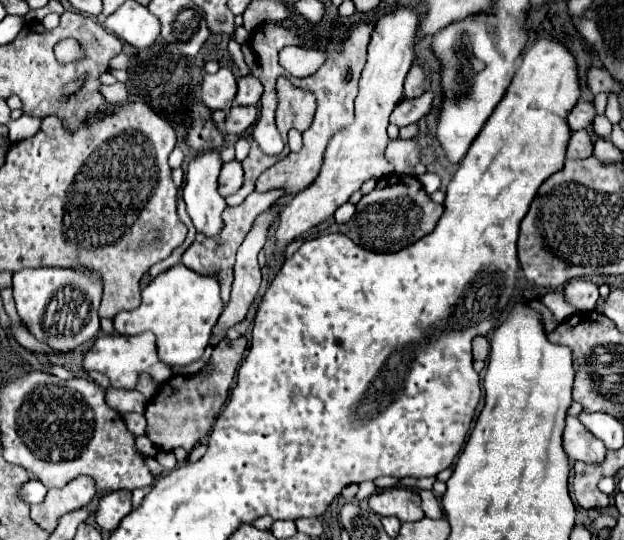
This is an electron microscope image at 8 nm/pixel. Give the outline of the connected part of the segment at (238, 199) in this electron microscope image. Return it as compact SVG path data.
M248 136L248 142L250 142L250 154L248 154L246 160L242 160L244 184L242 184L242 188L240 188L236 194L226 196L226 204L228 204L228 206L238 206L238 204L242 204L242 202L246 200L246 196L254 190L256 178L258 178L266 168L270 168L270 164L278 162L280 158L284 158L284 156L290 152L288 146L286 146L286 150L284 150L282 154L278 154L278 156L268 156L268 154L264 154L264 152L258 148L258 144L254 142L252 136Z

